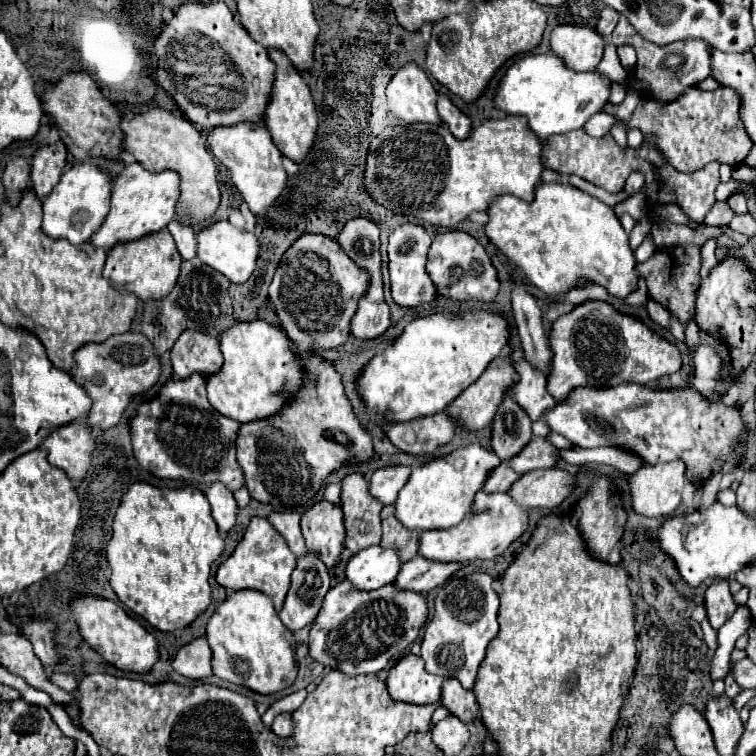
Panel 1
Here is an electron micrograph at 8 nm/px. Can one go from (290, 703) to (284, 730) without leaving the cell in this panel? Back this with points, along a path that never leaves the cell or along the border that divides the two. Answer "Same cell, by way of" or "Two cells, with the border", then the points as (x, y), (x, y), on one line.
Two cells, with the border (271, 728), (274, 717), (276, 717), (276, 715), (279, 715), (281, 712), (291, 714)

